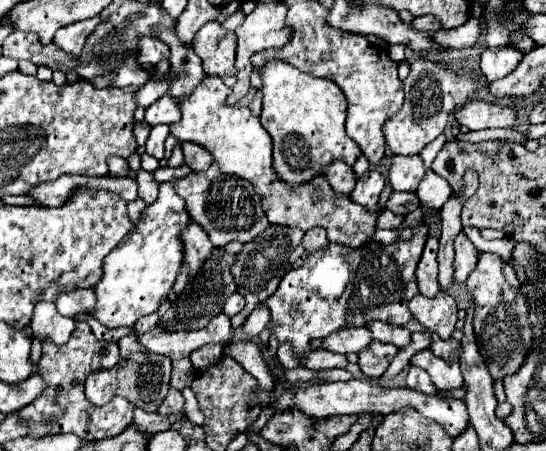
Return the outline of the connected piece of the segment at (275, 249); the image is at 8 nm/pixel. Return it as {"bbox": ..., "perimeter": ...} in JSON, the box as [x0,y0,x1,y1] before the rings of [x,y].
{"bbox":[231,225,303,329],"perimeter":[[[269,225],[257,239],[253,239],[251,243],[245,243],[243,251],[237,255],[237,263],[231,269],[237,281],[237,291],[247,299],[245,309],[231,317],[233,329],[241,327],[245,323],[245,319],[249,317],[249,313],[255,309],[257,303],[265,301],[269,295],[275,293],[275,289],[279,287],[279,281],[285,275],[285,265],[289,265],[289,253],[301,243],[303,239],[303,231],[299,227],[283,227],[283,225]]]}

